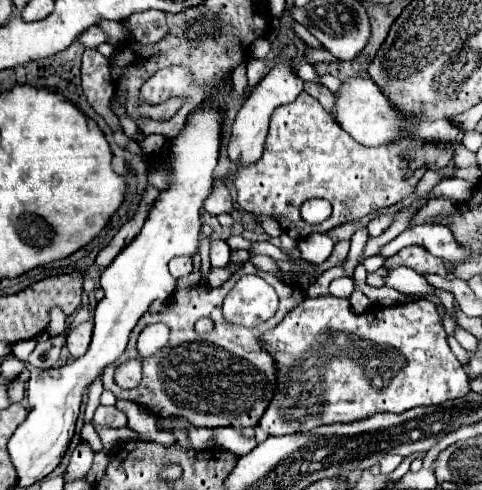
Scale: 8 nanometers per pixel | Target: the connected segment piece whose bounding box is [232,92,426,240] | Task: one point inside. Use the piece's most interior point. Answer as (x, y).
(306, 155)

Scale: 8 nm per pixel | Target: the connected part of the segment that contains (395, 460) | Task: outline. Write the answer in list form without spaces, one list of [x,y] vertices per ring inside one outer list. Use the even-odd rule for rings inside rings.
[[[388,454],[386,458],[380,460],[380,472],[382,474],[390,474],[392,470],[398,468],[398,464],[402,462],[402,456],[394,456],[394,454]]]

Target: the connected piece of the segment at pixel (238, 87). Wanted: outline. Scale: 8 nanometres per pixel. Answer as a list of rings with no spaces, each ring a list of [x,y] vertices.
[[[243,61],[233,72],[232,82],[233,87],[238,95],[242,95],[247,86],[246,76],[247,61]]]

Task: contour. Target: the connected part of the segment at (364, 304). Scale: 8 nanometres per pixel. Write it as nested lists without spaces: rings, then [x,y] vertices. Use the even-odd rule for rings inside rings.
[[[354,290],[354,292],[352,292],[352,296],[350,296],[348,300],[350,300],[350,304],[352,304],[354,312],[366,312],[366,310],[370,308],[370,300],[368,300],[362,292],[358,292],[358,290]]]

